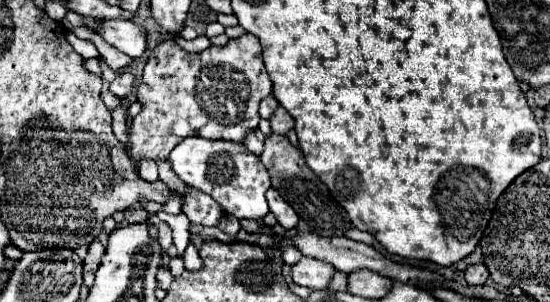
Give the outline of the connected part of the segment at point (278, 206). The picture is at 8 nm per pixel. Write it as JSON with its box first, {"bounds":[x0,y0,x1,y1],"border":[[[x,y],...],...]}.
{"bounds":[266,187,298,229],"border":[[[270,187],[266,191],[266,199],[268,199],[268,205],[270,205],[270,211],[274,213],[274,217],[278,219],[278,223],[284,227],[284,229],[294,229],[296,223],[298,223],[298,215],[294,213],[294,209],[282,199],[282,195]]]}

